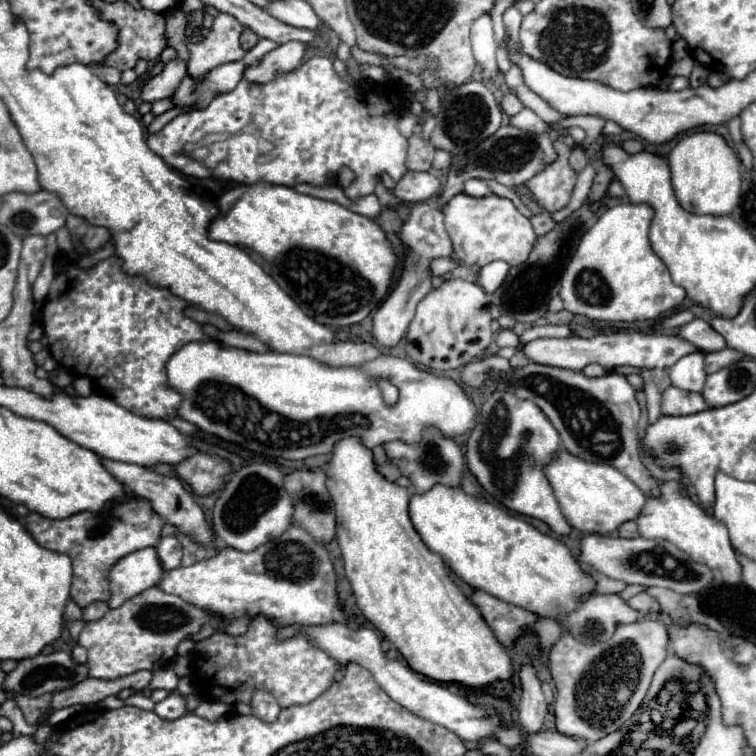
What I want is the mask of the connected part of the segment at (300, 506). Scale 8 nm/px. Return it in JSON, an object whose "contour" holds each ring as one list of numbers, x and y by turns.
{"contour":[[301,468,285,476,287,490,295,498,293,522,299,522,313,538,327,544,335,538,335,508,325,488,323,470]]}

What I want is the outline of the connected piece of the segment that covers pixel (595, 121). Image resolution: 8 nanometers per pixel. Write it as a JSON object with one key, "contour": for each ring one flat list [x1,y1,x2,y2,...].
{"contour":[[570,116,561,120,560,123,552,123,552,128,565,128,569,125,578,125,586,132,586,138,580,147,586,149,601,135,606,121,598,116]]}

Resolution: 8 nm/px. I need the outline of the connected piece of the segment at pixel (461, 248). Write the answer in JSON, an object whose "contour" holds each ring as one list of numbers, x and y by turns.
{"contour":[[457,194,443,206,443,216,445,228,453,242,455,258,465,266,481,268,495,260,505,260,509,266,523,264,537,238,531,222,513,206,511,200,501,196,473,198]]}

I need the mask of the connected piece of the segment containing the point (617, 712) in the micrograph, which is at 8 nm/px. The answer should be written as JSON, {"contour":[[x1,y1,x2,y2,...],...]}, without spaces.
{"contour":[[641,592,629,598,627,604,637,610,641,618,633,624,617,624,609,642,583,644,571,634,565,634,551,646,549,670,557,688,553,702,557,732,591,742,599,740,619,730,645,698,657,666,667,656,669,636,661,620,647,618,647,614,661,612,659,602,651,594]]}

